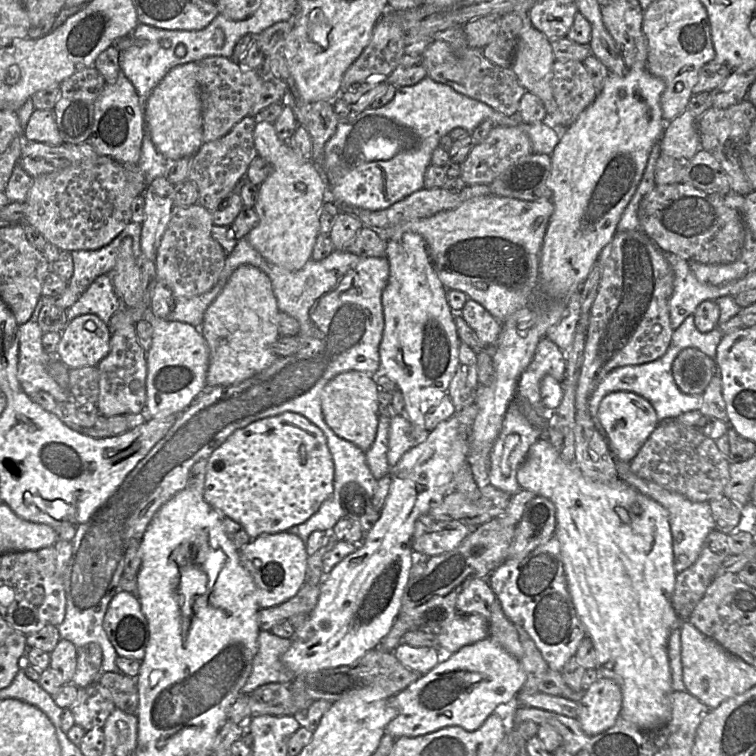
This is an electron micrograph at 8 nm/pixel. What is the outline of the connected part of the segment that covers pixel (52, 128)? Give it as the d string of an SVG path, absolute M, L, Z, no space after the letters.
M35 109L24 130L28 141L40 142L51 146L63 144L53 110Z

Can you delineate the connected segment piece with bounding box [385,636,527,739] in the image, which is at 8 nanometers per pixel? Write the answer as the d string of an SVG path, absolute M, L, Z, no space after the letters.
M490 636L476 643L465 645L458 651L451 654L445 660L440 661L434 668L423 674L416 681L407 686L404 690L396 694L393 698L388 698L393 699L393 705L398 709L399 713L387 724L385 728L385 733L397 739L403 736L417 737L425 735L447 726L460 726L467 731L475 731L492 713L499 712L499 710L503 708L506 709L505 707L513 705L516 699L516 695L522 689L523 685L526 682L526 679L527 675L519 661L510 653L508 653L505 649L503 649L498 643L496 643Z

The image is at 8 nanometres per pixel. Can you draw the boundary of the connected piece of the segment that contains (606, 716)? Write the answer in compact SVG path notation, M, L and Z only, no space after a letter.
M600 677L584 691L579 701L578 721L591 736L600 734L616 723L621 716L622 692L613 680Z

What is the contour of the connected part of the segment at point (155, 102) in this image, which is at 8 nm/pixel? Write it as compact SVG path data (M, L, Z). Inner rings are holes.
M196 62L171 69L145 102L144 118L156 150L168 161L194 156L202 146L202 103Z

